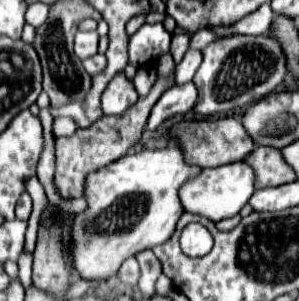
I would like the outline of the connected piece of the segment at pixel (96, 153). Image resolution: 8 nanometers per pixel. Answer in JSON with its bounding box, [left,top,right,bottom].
[54,77,174,199]

